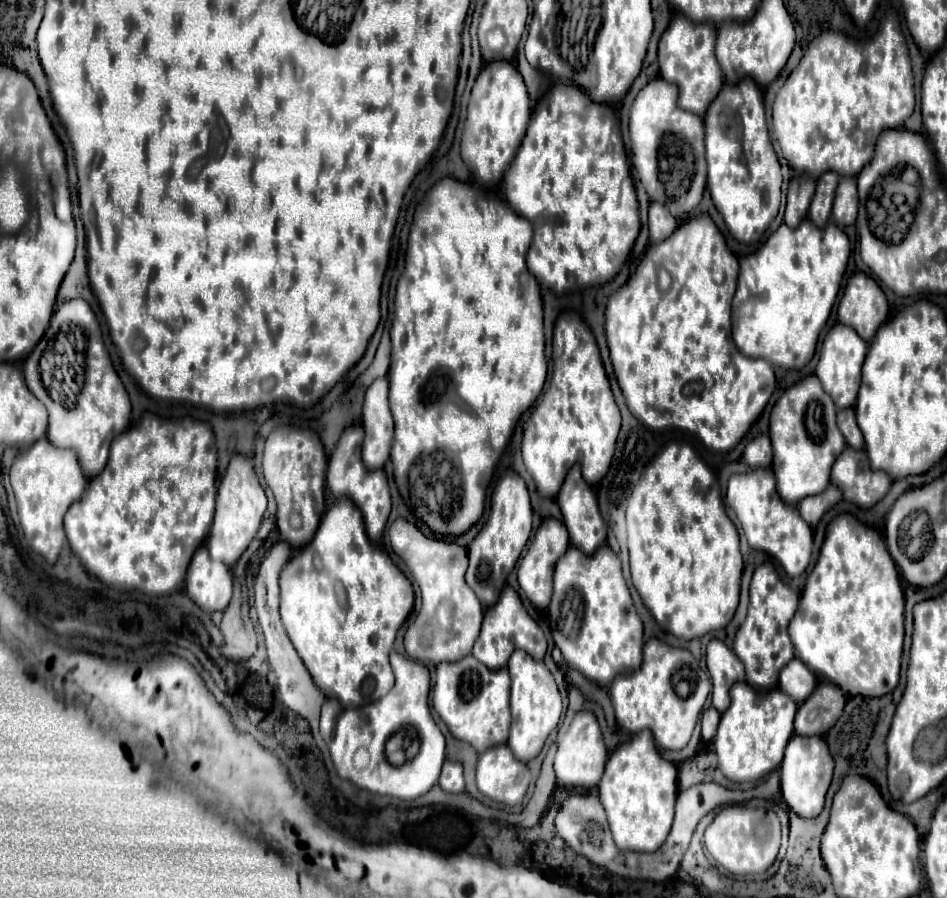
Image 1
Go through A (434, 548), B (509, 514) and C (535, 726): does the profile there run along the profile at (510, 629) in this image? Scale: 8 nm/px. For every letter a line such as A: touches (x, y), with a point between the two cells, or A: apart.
A: touches (479, 632)
B: touches (498, 598)
C: touches (524, 652)

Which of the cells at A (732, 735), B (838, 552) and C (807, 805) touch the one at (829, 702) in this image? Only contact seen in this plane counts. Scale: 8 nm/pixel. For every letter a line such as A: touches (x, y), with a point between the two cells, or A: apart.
A: touches (794, 719)
B: touches (836, 685)
C: touches (809, 736)

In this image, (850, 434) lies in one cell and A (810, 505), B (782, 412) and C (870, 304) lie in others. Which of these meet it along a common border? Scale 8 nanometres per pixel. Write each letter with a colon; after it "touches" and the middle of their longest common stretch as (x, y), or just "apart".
A: apart
B: touches (839, 428)
C: apart

